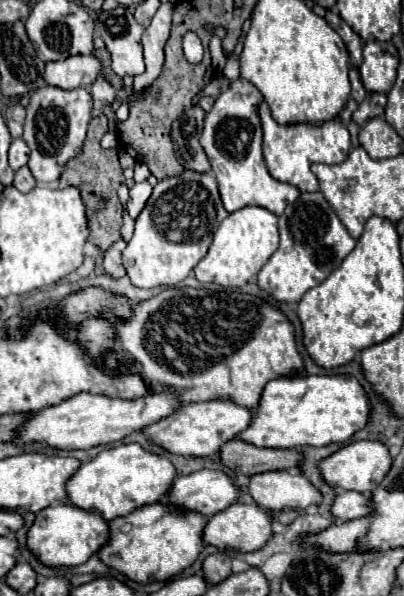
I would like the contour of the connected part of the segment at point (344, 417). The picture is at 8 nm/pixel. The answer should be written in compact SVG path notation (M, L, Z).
M332 374L332 376L284 376L270 380L262 392L260 406L254 414L248 430L240 434L242 440L260 446L260 448L304 448L304 446L328 446L344 444L358 430L362 430L370 420L372 404L362 388L362 384L350 374Z

